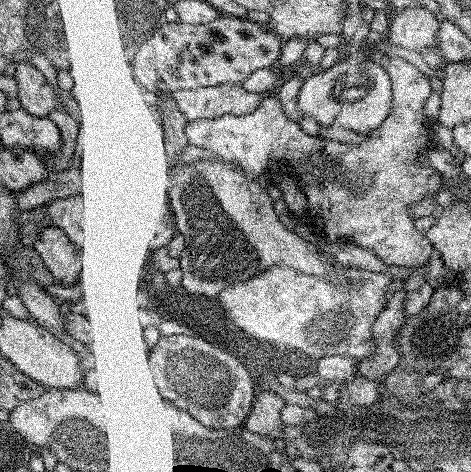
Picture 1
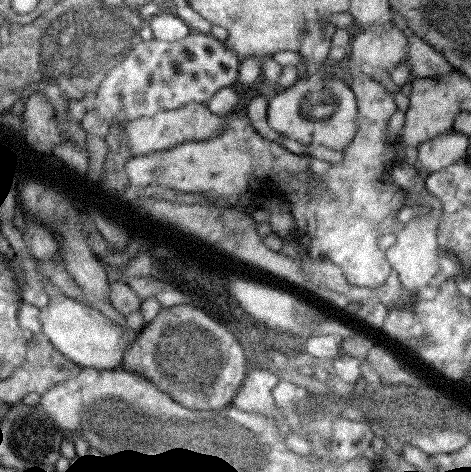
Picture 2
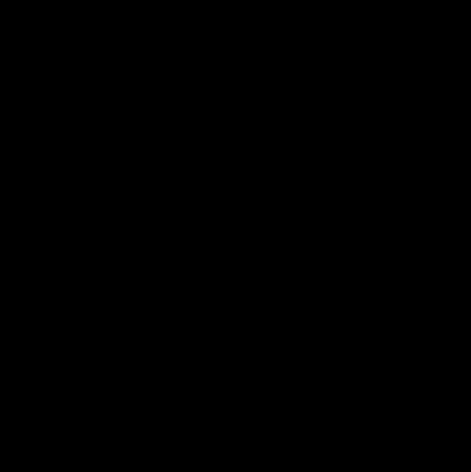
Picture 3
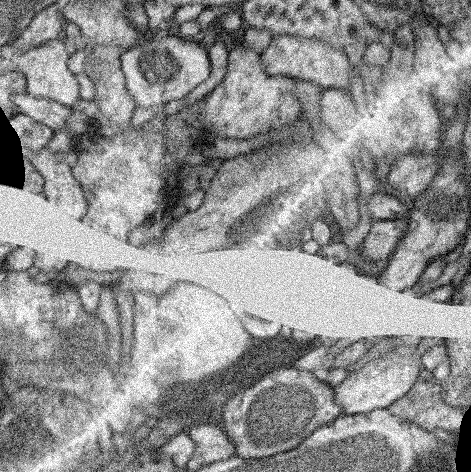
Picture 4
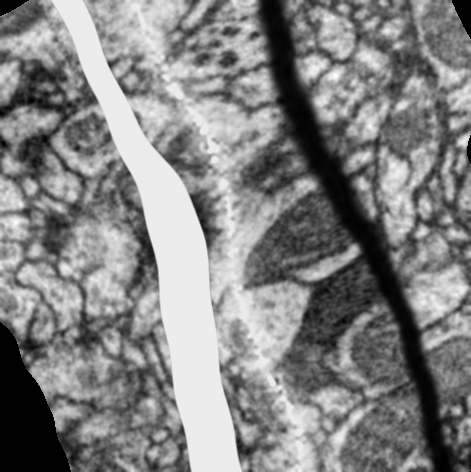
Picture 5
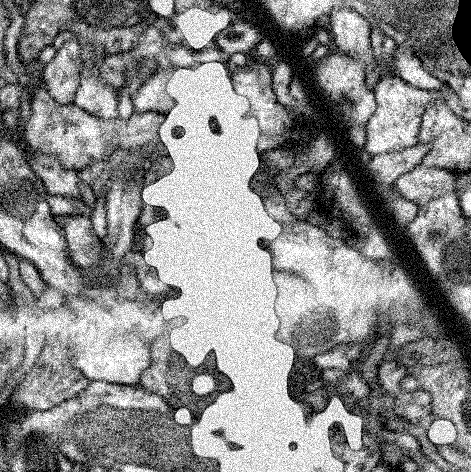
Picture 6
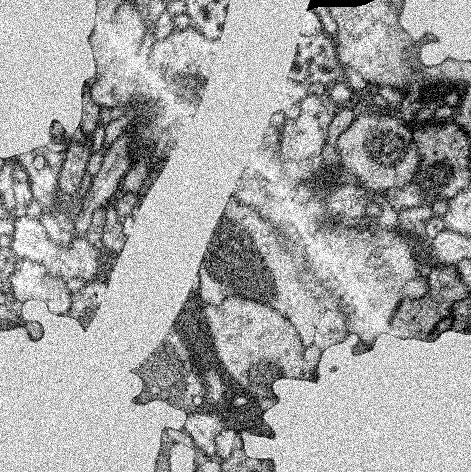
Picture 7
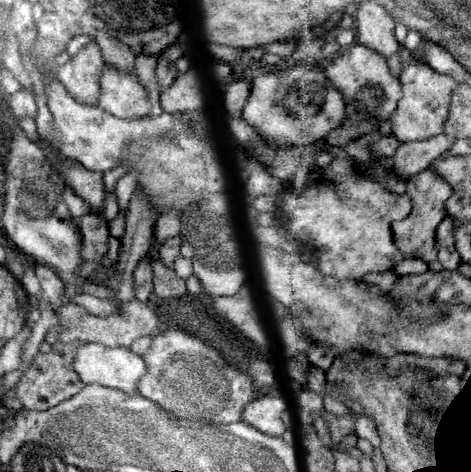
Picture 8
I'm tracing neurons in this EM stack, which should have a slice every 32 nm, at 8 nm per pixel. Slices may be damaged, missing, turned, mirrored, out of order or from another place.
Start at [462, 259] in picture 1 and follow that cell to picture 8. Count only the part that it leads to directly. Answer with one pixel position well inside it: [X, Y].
[416, 235]

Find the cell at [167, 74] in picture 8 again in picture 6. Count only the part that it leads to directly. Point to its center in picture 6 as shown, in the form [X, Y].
[133, 84]

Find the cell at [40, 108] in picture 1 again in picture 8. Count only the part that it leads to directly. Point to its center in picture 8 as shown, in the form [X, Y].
[80, 77]

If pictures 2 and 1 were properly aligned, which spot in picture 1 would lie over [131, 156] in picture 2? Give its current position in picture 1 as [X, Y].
[185, 121]

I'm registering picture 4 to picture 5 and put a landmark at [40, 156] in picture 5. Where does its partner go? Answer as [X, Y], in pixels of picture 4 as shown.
[109, 68]

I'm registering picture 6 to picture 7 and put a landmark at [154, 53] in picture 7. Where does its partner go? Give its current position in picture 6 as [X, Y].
[137, 102]

